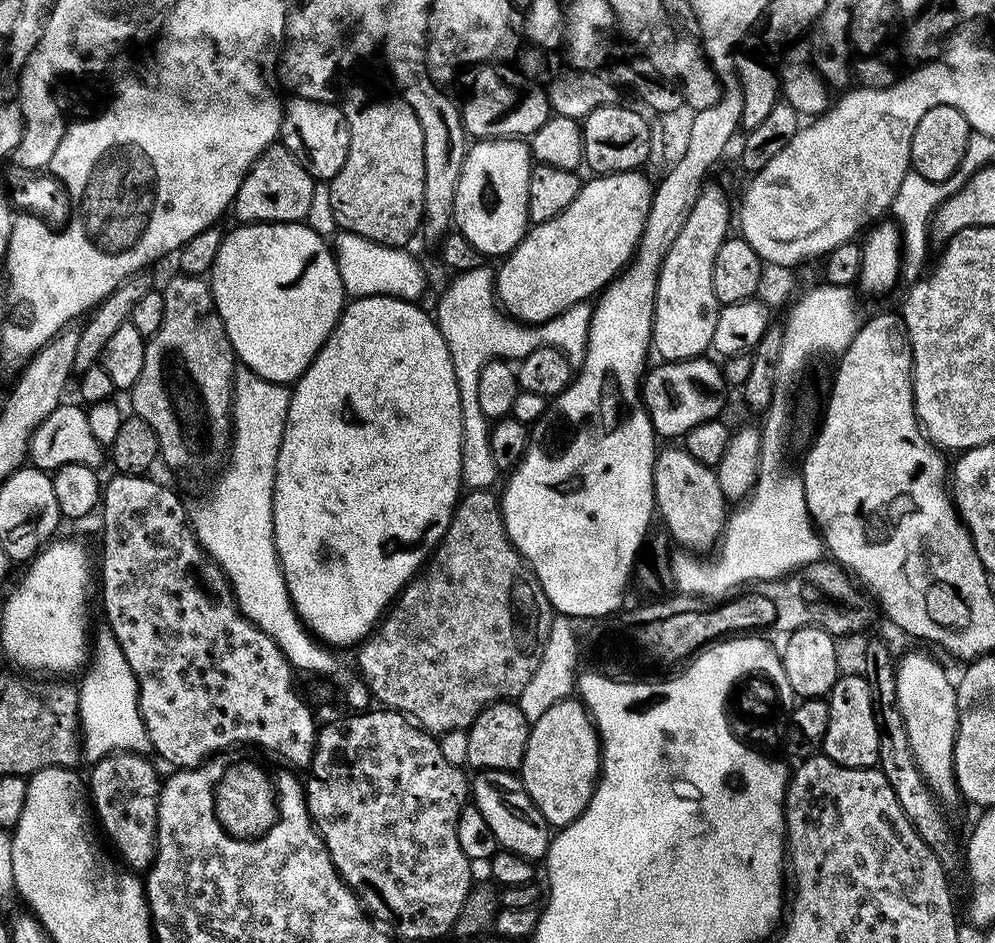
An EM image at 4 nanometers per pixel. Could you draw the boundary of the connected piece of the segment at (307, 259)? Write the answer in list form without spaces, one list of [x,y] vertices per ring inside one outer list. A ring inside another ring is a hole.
[[[304,222],[236,226],[220,241],[210,287],[235,359],[275,384],[291,385],[300,379],[346,307],[333,249]]]

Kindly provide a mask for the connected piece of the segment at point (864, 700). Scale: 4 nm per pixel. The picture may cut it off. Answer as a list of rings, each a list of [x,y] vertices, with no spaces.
[[[857,674],[857,676],[841,675],[826,699],[830,710],[830,726],[826,726],[826,738],[822,745],[823,755],[828,756],[834,762],[838,762],[838,766],[850,766],[851,768],[877,767],[880,763],[878,758],[878,726],[874,718],[874,706],[872,705],[872,695],[867,679],[860,674]]]

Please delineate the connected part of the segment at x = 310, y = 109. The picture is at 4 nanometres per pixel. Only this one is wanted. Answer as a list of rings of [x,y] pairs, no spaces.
[[[296,96],[284,105],[284,121],[280,124],[279,139],[284,148],[298,158],[298,162],[317,182],[327,182],[342,170],[350,150],[350,126],[339,103],[315,100],[312,96]]]

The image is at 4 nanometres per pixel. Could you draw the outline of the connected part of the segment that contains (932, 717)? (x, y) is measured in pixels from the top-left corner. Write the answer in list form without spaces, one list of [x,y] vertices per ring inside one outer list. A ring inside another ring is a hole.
[[[908,652],[899,657],[896,664],[896,704],[900,708],[902,718],[906,722],[906,738],[910,738],[910,750],[914,754],[914,762],[928,783],[936,799],[941,805],[961,803],[960,787],[956,784],[956,771],[954,770],[954,746],[956,745],[956,732],[958,726],[958,706],[956,705],[956,684],[944,673],[944,668],[932,656],[924,652]]]

